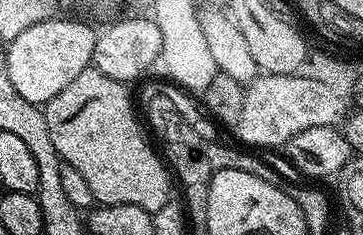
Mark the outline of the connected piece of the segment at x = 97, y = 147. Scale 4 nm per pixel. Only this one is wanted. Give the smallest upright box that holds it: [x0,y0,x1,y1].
[45,68,172,212]

